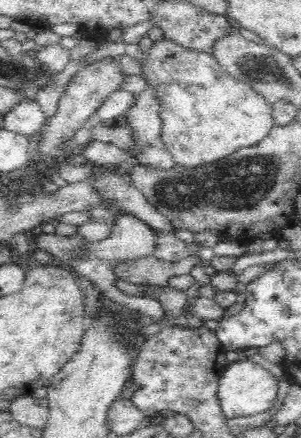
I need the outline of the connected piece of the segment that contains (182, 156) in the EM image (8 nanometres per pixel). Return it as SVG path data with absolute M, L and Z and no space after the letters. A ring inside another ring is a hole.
M163 38L153 43L143 64L147 87L155 89L157 113L161 119L160 145L171 152L176 164L189 168L227 158L243 146L261 142L275 126L272 103L257 94L249 84L237 81L222 69L212 53L188 49L171 39Z

